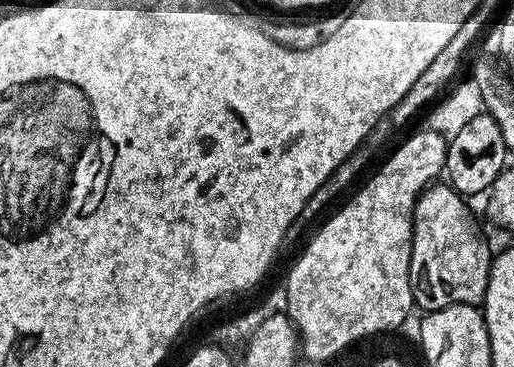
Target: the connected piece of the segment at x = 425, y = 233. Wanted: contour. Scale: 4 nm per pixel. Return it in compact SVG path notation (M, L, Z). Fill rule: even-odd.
M447 183L429 185L416 201L412 216L410 287L413 306L424 309L425 314L451 305L483 306L494 253L472 226L472 213L467 204Z

